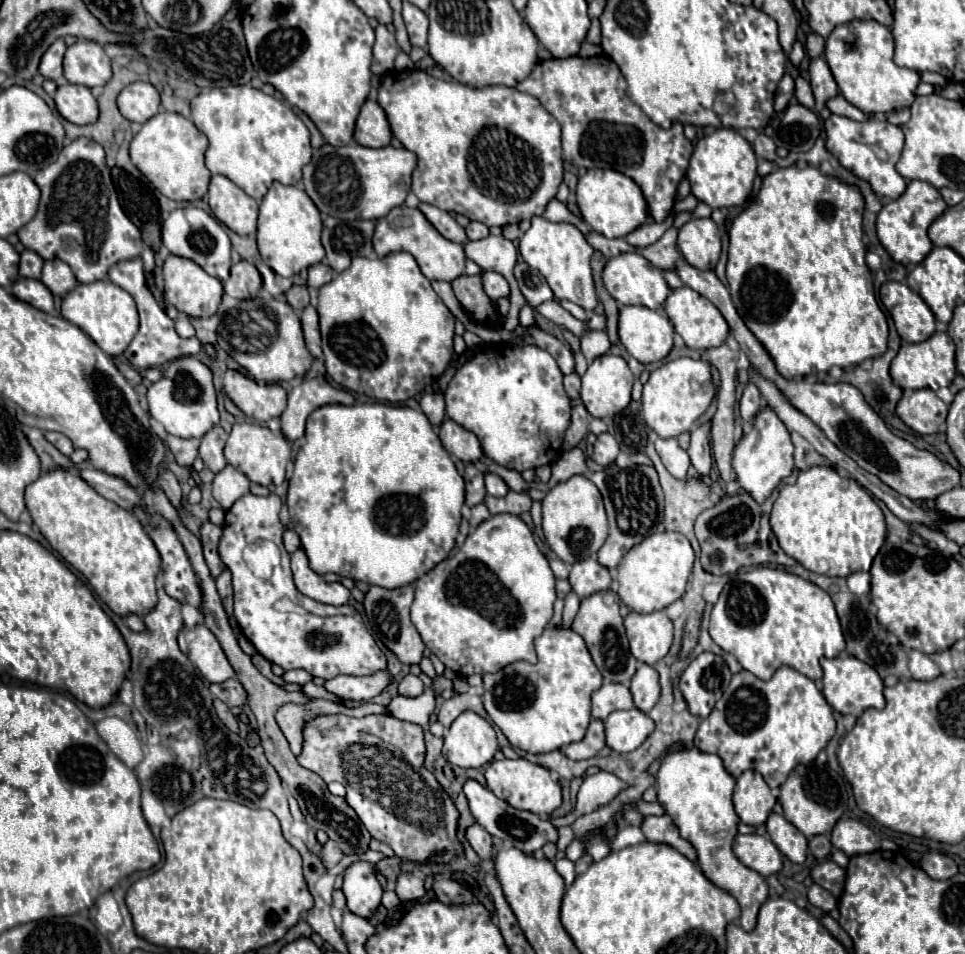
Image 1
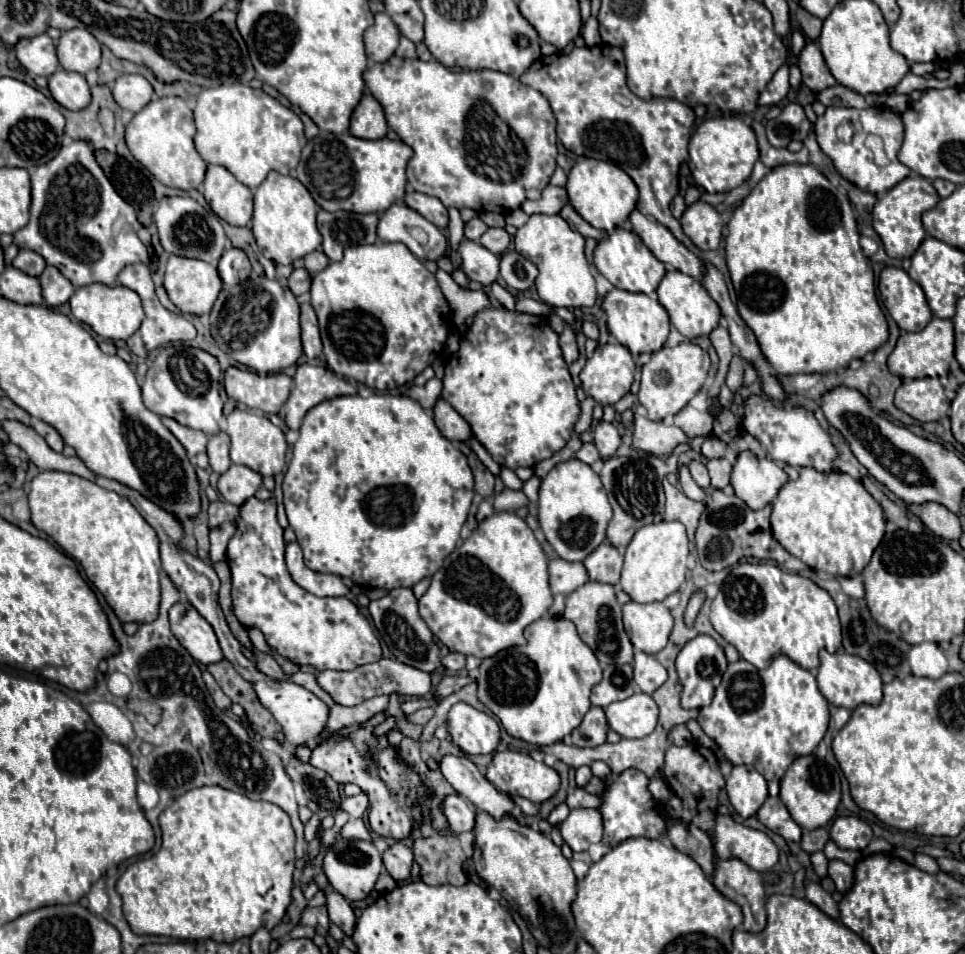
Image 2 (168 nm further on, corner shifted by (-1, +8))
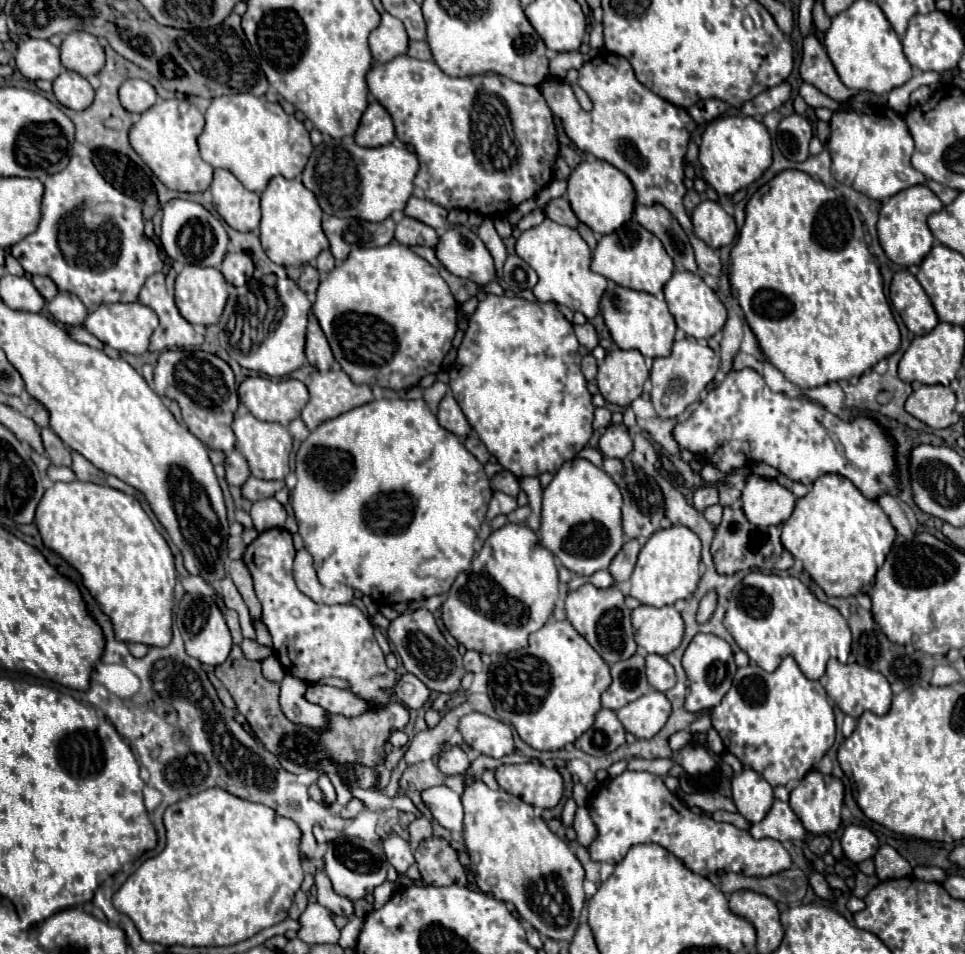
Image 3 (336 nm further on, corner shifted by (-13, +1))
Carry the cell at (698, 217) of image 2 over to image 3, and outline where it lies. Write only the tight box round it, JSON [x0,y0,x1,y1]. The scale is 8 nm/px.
[692,201,736,249]

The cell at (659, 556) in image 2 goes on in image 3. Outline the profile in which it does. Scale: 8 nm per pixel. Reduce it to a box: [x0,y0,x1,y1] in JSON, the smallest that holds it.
[630,527,700,607]

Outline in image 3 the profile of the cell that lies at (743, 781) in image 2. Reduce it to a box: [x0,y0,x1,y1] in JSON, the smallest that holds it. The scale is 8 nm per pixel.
[732,769,774,823]

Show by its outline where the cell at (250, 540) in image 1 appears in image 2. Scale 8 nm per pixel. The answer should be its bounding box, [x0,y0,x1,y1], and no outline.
[228,496,382,670]

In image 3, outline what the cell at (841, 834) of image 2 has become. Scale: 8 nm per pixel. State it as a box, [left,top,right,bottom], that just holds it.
[842,825,880,863]

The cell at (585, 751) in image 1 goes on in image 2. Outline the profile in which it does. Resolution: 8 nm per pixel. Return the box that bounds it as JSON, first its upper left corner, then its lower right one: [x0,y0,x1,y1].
[570,706,608,748]

